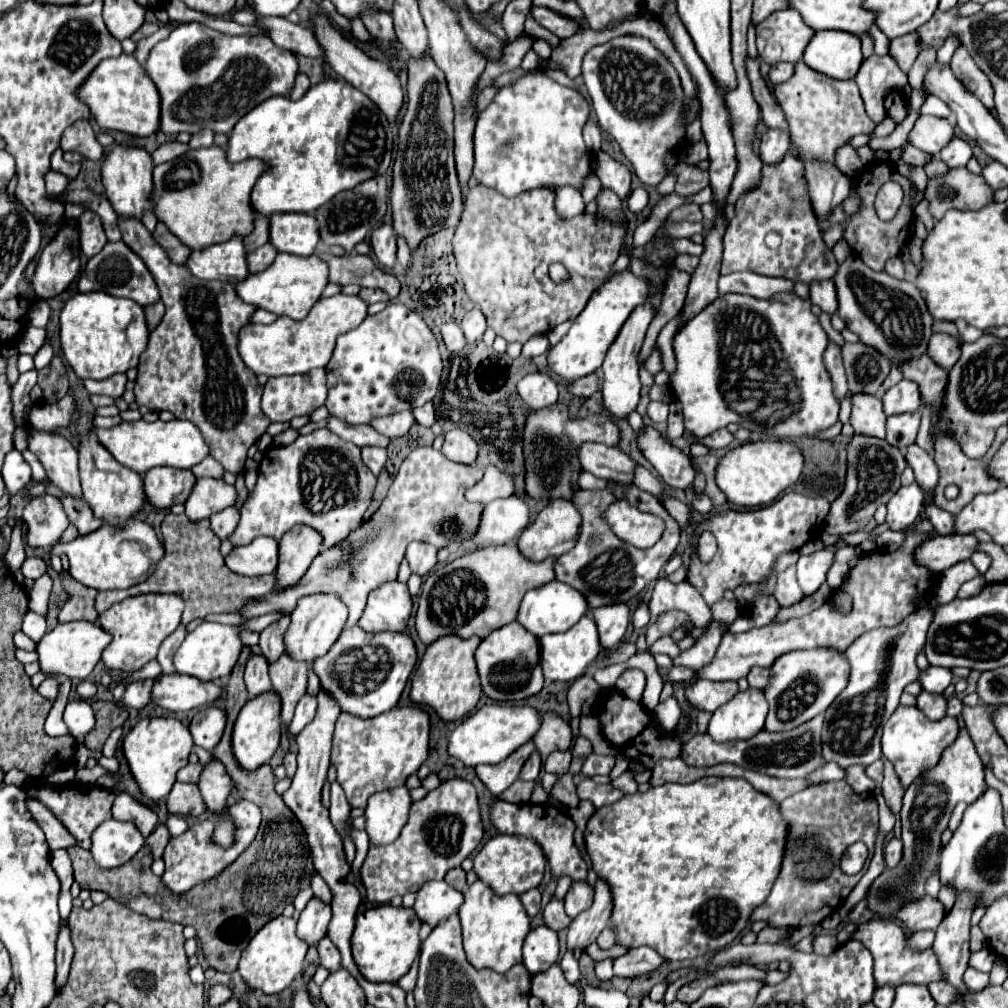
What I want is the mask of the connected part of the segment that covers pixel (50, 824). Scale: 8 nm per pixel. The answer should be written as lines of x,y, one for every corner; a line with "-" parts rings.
37,799
27,801
27,807
29,807
31,815
35,817
35,821
39,823
39,827
45,831
45,837
47,837
47,843
49,843
51,851
69,849
69,847
77,845
75,837
63,827
63,823
59,823
59,819
55,819
55,815
51,815
49,807
39,803

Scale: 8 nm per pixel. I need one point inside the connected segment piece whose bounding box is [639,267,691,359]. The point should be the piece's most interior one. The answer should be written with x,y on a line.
676,287

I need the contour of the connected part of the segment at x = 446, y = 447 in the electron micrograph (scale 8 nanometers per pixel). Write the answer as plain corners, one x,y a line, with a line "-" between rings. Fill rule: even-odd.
461,429
447,431
443,443
443,455
455,463
473,465
477,459
477,443
469,433

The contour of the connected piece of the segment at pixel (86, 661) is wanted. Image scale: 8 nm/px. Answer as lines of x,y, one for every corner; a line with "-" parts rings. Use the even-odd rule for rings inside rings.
91,621
59,623
37,645
41,671
45,671
45,673
57,673
57,675
67,675
67,677
79,679
79,681
81,679
87,679
89,673
99,663
103,649
109,643
111,643
111,635
107,631
103,631
103,627
99,627
99,623
91,623

